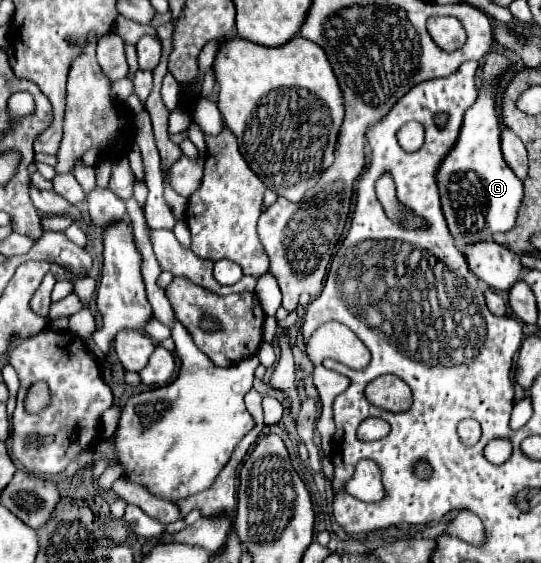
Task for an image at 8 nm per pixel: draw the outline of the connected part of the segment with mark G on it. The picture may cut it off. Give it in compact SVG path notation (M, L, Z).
M491 50L485 56L477 100L465 112L457 144L441 162L437 172L443 214L457 248L461 250L469 244L489 240L497 232L509 232L515 228L517 212L523 202L523 182L503 160L499 146L499 132L503 124L497 116L497 86L507 72L513 72L513 66L515 64L501 52Z

